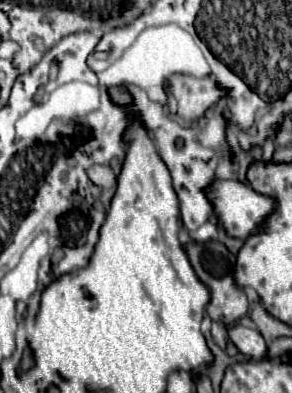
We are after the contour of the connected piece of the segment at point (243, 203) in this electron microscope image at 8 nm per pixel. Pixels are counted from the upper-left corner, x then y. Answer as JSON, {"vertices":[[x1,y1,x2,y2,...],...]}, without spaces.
{"vertices":[[218,179,208,195,214,203,216,215,226,227,226,233,232,237,246,239,262,231,260,227,274,213,274,199,246,187,240,181,222,181]]}

